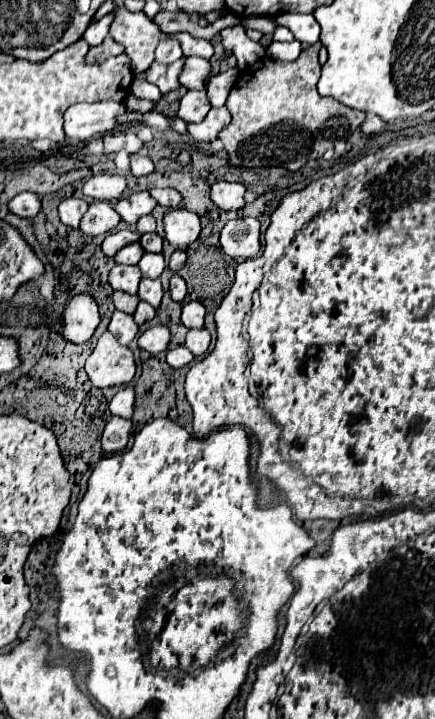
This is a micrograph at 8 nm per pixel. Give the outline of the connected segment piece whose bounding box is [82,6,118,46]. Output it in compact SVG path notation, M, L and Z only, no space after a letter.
M116 6L110 14L106 14L104 18L92 22L92 24L86 28L86 32L84 32L82 38L84 38L90 46L98 46L98 44L106 38L108 28L110 28L110 24L112 24L112 18L114 18L114 12L116 12L116 10L118 10L118 6Z

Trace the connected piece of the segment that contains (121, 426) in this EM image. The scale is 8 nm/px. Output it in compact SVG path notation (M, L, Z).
M114 416L102 434L102 450L104 452L120 452L128 446L128 438L130 438L130 428L132 422L124 420L120 416Z

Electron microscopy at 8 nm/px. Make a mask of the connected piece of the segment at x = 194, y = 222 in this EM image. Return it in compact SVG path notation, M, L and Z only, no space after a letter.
M174 208L164 214L164 230L174 248L186 248L200 236L200 218L186 208Z

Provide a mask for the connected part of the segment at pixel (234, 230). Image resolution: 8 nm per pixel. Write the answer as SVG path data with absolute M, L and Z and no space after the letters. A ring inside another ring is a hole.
M238 218L226 222L220 232L220 248L232 258L254 258L260 250L260 222L256 218Z

